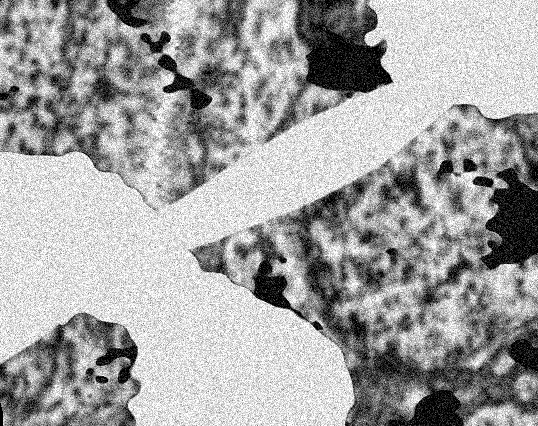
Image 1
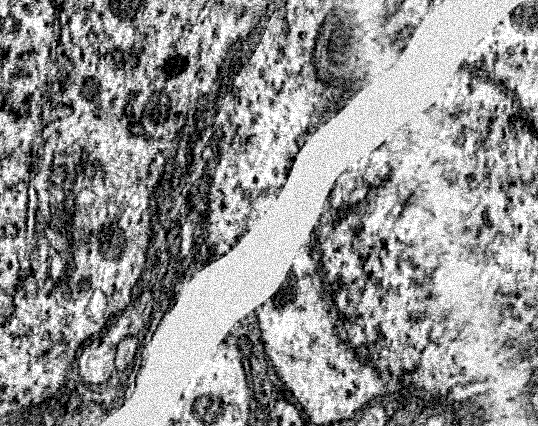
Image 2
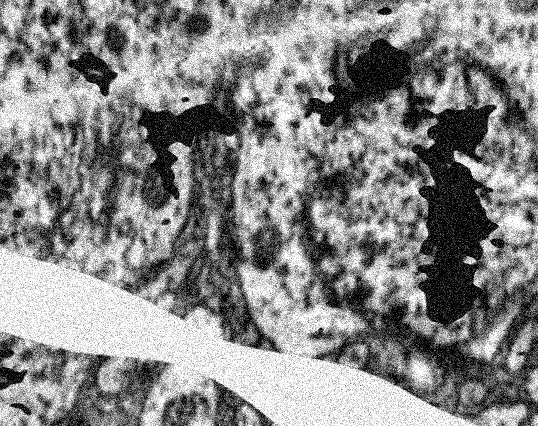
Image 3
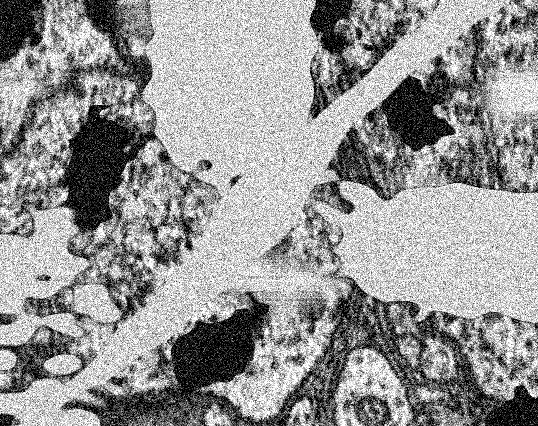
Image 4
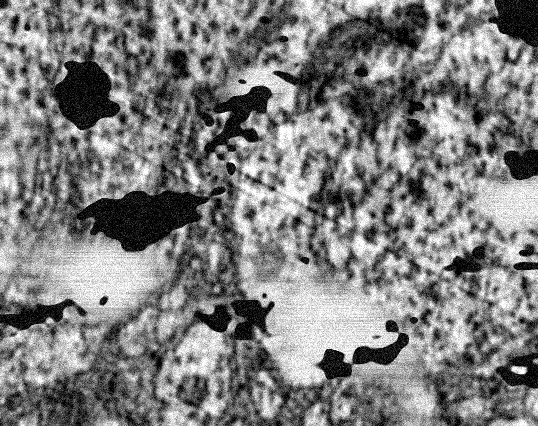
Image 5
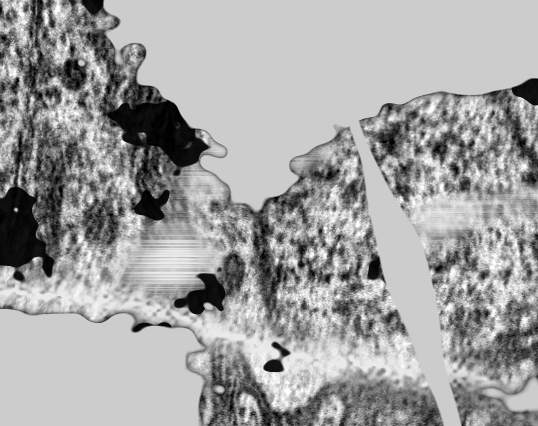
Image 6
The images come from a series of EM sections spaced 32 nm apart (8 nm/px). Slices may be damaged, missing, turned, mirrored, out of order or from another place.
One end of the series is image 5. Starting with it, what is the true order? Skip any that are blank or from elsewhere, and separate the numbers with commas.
5, 1, 3, 2, 6, 4

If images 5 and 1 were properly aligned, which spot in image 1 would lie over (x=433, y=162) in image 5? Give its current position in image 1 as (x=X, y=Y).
(x=423, y=156)

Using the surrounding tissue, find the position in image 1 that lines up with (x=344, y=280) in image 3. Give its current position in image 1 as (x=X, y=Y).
(x=341, y=307)

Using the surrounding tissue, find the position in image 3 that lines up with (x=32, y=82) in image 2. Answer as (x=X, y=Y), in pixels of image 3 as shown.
(x=57, y=26)

